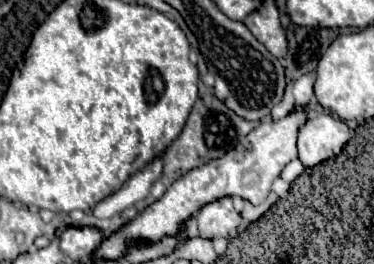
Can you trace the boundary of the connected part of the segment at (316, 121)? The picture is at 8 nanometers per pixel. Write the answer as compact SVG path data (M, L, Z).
M318 114L308 118L298 130L298 158L306 168L314 168L320 162L338 156L348 142L348 126L330 114Z

